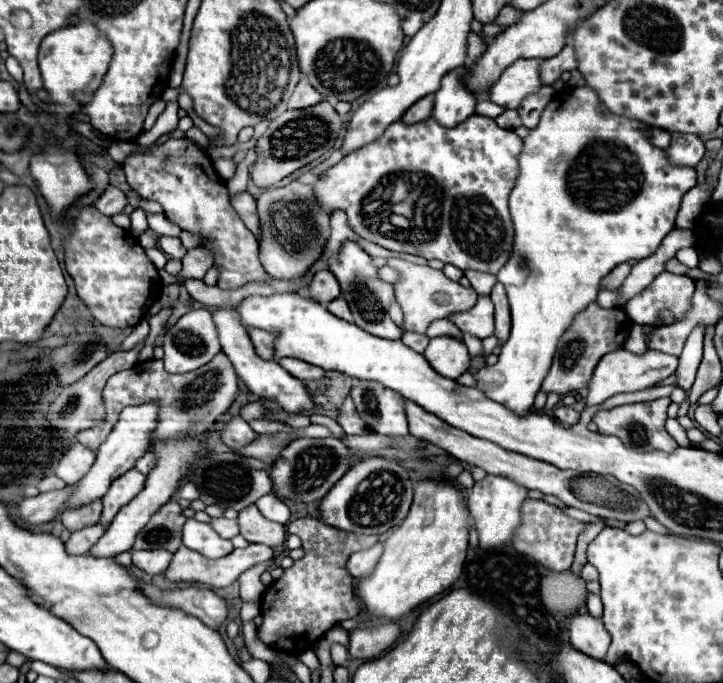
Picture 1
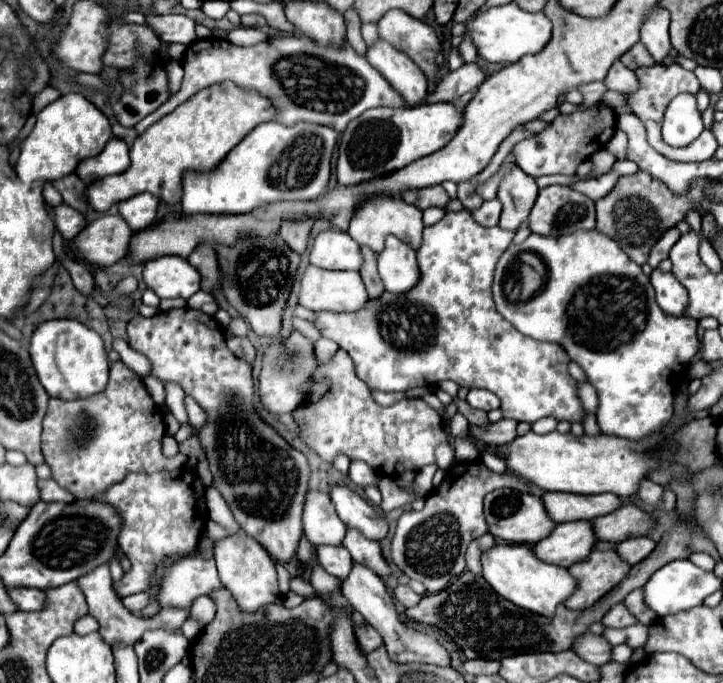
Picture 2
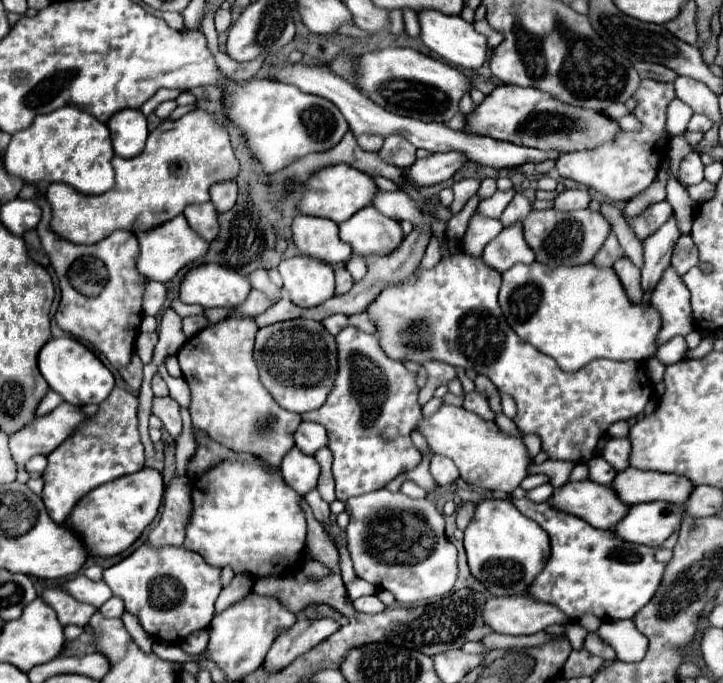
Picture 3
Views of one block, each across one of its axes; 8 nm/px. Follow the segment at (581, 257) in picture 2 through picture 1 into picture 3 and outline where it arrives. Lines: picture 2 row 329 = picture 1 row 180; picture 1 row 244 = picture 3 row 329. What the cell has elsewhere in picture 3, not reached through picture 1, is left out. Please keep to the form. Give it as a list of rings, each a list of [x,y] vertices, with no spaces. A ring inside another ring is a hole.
[[[538,262],[530,266],[516,264],[502,274],[498,302],[510,328],[524,342],[552,356],[566,372],[580,370],[596,358],[644,362],[656,354],[660,314],[652,306],[634,306],[612,268],[596,268],[594,264],[572,268],[548,268]],[[520,286],[532,286],[532,294],[526,296],[522,306],[512,302],[512,294]]]

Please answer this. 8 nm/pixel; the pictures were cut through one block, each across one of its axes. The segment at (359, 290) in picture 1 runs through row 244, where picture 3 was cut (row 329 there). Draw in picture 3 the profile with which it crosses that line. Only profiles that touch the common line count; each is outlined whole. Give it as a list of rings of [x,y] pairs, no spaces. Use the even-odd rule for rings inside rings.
[[[348,326],[336,336],[336,346],[338,346],[338,376],[334,388],[328,394],[328,400],[324,402],[322,408],[306,412],[302,414],[302,418],[318,422],[328,430],[328,448],[334,454],[332,470],[336,480],[336,498],[346,502],[350,496],[360,496],[384,488],[398,474],[410,472],[420,464],[422,454],[412,444],[410,434],[422,418],[422,406],[418,404],[418,390],[420,390],[416,386],[418,374],[408,372],[402,362],[394,362],[392,358],[388,358],[384,350],[380,350],[376,336],[366,334],[354,326]]]

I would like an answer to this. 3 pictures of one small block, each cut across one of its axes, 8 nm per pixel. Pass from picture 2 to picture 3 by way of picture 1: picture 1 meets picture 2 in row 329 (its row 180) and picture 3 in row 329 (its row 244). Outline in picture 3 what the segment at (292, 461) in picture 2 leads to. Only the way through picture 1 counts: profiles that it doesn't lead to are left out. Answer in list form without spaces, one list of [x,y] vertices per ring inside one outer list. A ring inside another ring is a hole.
[[[254,318],[222,320],[192,336],[178,352],[178,360],[192,392],[194,428],[208,432],[212,440],[234,452],[250,452],[270,466],[280,466],[284,454],[294,446],[294,432],[302,416],[284,410],[262,386],[254,362],[256,332]]]

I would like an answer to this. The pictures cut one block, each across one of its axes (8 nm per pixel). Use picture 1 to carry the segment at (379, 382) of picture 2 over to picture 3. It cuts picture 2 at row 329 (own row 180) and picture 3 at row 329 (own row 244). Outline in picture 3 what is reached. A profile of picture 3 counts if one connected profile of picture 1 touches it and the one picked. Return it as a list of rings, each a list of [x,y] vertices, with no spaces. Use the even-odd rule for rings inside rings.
[[[460,252],[456,256],[442,258],[442,262],[438,262],[432,270],[410,276],[404,284],[386,288],[376,298],[376,302],[370,304],[368,314],[376,322],[380,346],[390,358],[416,360],[420,364],[434,358],[450,366],[460,366],[464,370],[474,368],[478,374],[488,376],[500,392],[506,392],[516,400],[516,426],[526,434],[536,434],[542,440],[542,450],[548,454],[550,460],[566,460],[572,464],[588,462],[594,454],[596,442],[608,432],[610,424],[638,416],[648,404],[652,396],[652,386],[644,372],[644,366],[640,370],[640,362],[596,360],[588,362],[588,366],[572,374],[560,370],[560,366],[556,366],[552,358],[538,352],[532,344],[522,344],[518,334],[508,326],[498,306],[498,288],[500,274],[496,270],[488,268],[482,258],[472,258]]]

